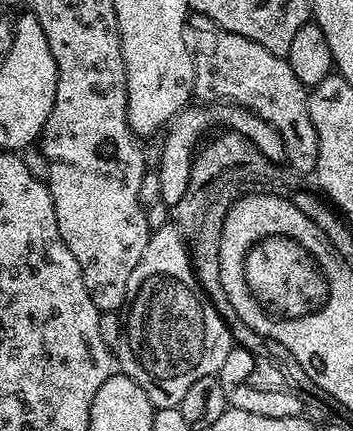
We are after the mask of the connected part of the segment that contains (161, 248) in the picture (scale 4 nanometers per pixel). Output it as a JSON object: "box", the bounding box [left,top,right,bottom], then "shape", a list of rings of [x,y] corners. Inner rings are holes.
{"box":[114,224,234,410],"shape":[[[167,224],[149,233],[146,252],[142,252],[138,268],[134,268],[130,275],[127,310],[128,315],[125,313],[122,318],[122,341],[115,347],[114,354],[118,359],[119,369],[143,388],[156,410],[179,407],[186,391],[196,381],[202,380],[202,376],[219,375],[222,364],[226,364],[226,356],[230,356],[234,345],[232,334],[208,299],[208,293],[200,287],[200,281],[192,270],[189,247],[175,225]]]}

